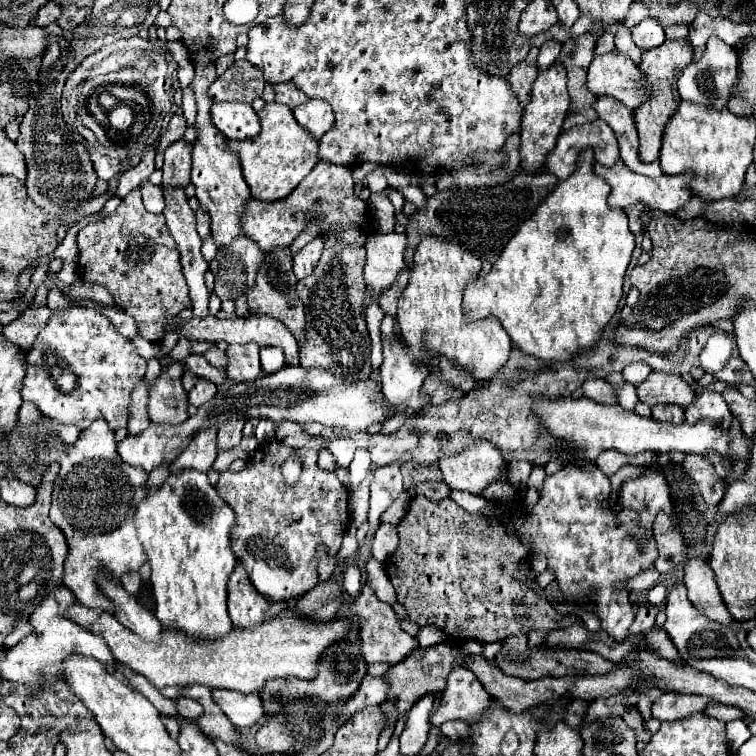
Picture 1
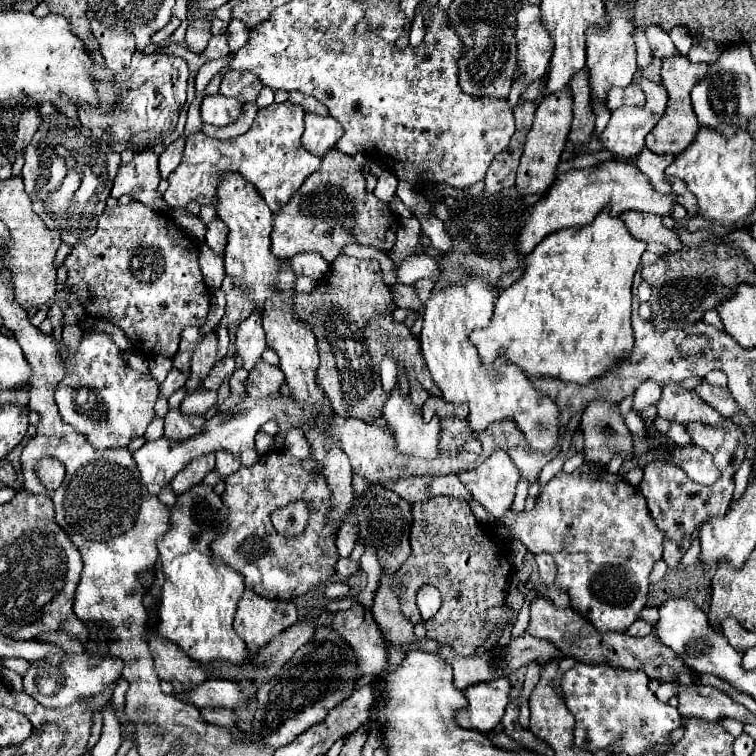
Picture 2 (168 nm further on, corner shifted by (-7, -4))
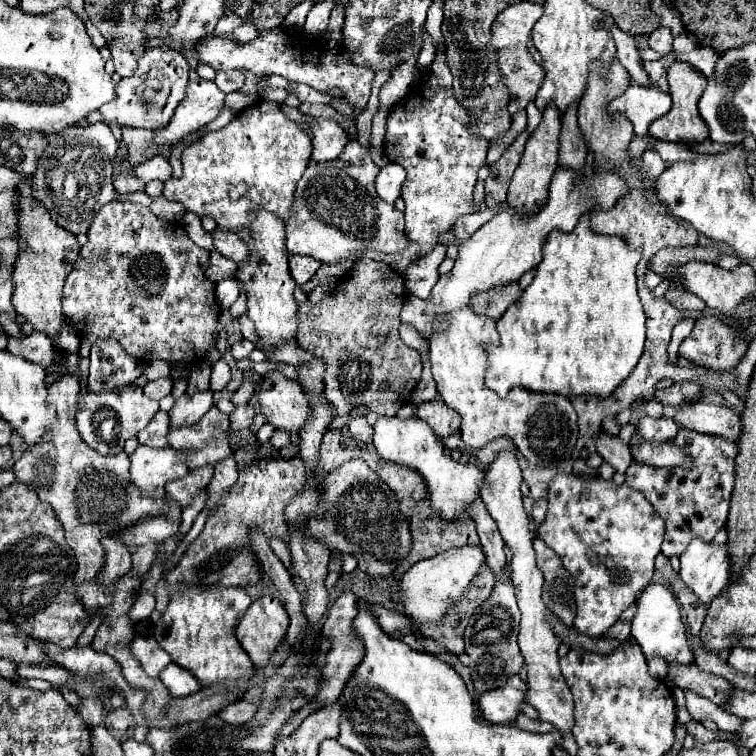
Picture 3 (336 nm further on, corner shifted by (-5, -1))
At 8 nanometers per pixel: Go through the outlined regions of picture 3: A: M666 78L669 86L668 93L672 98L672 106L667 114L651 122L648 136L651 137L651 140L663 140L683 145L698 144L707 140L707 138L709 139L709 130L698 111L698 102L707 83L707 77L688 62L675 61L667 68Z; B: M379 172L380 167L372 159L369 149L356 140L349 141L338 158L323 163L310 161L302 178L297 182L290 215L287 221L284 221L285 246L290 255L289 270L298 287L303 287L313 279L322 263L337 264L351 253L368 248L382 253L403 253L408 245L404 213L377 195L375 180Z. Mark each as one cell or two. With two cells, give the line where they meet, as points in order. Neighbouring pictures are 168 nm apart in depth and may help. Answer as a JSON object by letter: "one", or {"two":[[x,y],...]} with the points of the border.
{"A":"one","B":{"two":[[290,255],[297,253],[312,256],[321,263]]}}

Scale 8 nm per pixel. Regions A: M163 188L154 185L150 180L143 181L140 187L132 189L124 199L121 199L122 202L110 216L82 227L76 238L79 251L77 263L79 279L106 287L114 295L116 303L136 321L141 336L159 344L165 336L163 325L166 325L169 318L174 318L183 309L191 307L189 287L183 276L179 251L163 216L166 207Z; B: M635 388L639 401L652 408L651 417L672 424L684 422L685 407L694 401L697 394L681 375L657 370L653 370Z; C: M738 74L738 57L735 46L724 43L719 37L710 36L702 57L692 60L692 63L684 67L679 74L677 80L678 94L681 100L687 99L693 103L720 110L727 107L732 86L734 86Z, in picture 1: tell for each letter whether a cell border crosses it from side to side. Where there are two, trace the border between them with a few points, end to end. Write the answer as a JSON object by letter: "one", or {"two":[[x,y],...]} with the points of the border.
{"A":{"two":[[139,187],[143,206],[150,212],[162,214]]},"B":{"two":[[651,407],[659,403],[673,403],[679,404],[684,408]]},"C":"one"}

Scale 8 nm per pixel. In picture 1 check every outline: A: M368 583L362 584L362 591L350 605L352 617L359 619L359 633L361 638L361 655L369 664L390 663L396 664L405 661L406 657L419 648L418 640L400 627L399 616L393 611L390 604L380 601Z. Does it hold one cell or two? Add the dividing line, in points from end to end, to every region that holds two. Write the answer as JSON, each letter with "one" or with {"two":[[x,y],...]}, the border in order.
{"A":"one"}

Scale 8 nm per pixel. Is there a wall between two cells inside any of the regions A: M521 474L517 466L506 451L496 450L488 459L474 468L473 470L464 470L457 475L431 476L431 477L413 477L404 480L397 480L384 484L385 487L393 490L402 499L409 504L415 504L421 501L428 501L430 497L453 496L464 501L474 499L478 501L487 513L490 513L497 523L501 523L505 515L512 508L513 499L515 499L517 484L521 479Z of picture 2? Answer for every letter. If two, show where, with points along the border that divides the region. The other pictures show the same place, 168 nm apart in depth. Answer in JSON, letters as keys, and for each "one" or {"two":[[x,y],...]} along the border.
{"A":{"two":[[458,474],[458,478],[473,498]]}}

